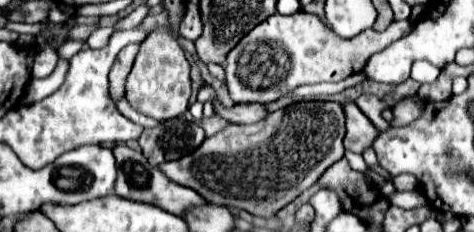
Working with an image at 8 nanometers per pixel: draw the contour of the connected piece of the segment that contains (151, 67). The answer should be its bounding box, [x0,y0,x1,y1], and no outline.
[127,26,191,122]

